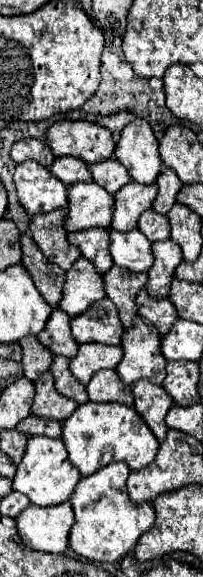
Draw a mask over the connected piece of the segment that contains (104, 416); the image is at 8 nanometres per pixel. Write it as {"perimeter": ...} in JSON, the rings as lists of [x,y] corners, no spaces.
{"perimeter":[[[86,402],[76,408],[76,412],[64,420],[62,442],[68,450],[70,462],[80,470],[82,476],[90,476],[110,462],[126,462],[132,470],[148,466],[158,452],[158,440],[146,422],[138,416],[134,408],[124,404],[96,404]]]}

